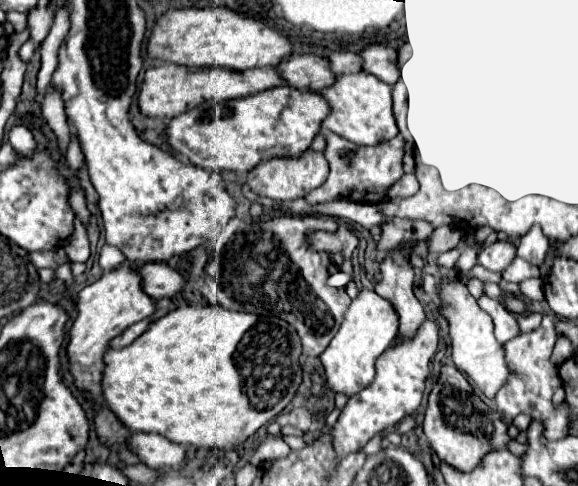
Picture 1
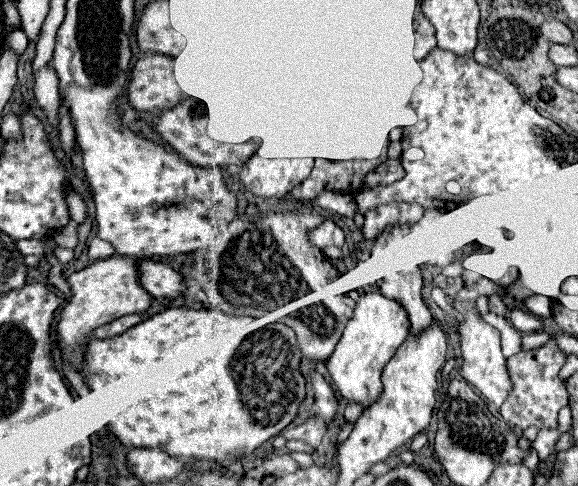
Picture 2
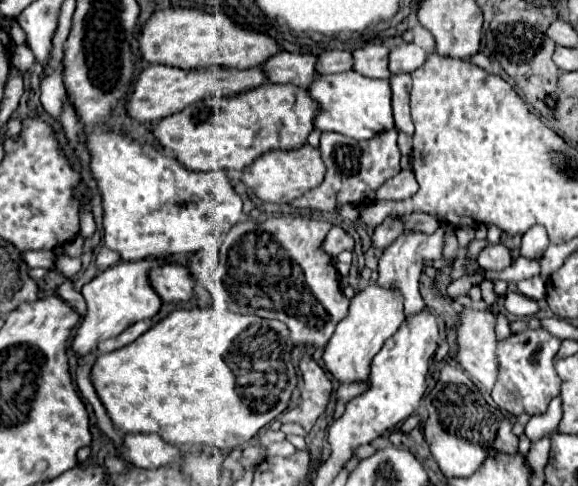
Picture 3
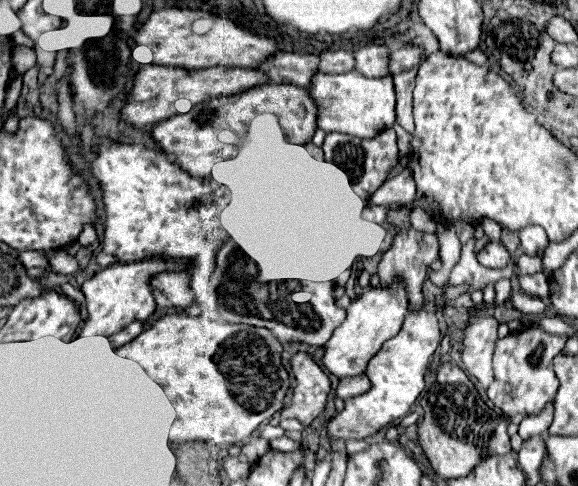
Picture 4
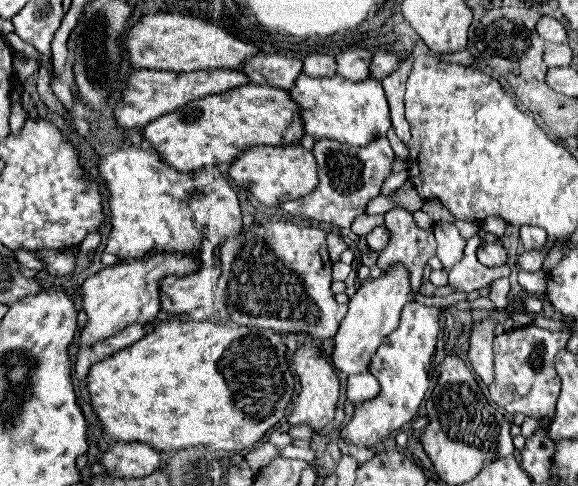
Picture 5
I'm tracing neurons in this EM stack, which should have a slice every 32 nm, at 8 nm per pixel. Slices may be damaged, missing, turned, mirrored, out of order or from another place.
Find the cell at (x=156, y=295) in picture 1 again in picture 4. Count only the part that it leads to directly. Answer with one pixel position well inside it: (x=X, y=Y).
(x=170, y=290)

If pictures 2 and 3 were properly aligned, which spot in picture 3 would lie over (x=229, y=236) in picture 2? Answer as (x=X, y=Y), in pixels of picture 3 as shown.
(x=231, y=235)

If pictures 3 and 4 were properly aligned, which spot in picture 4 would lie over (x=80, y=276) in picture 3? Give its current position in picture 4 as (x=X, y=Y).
(x=80, y=276)

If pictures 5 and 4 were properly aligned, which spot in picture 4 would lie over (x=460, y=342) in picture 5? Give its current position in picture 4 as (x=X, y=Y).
(x=459, y=345)

